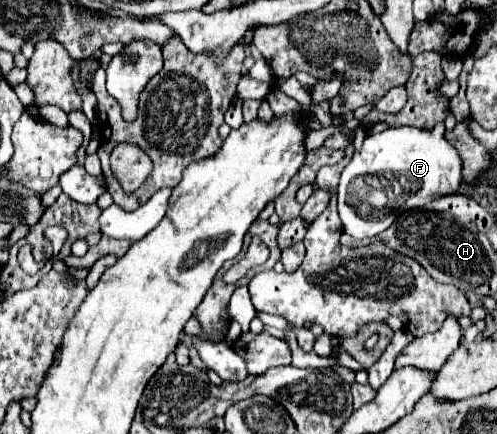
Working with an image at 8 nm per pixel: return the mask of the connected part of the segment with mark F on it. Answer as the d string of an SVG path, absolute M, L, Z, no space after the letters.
M444 122L432 131L418 127L388 127L368 135L338 185L338 213L343 231L355 239L373 238L386 231L398 213L424 207L438 197L454 195L462 185L462 157L446 141Z

